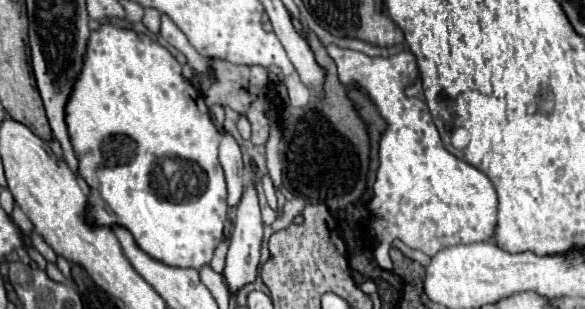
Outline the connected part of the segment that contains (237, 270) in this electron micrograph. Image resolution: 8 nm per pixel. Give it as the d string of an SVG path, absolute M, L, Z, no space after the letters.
M247 180L241 202L237 204L237 218L235 218L235 226L231 232L227 264L225 264L225 278L227 278L229 290L235 292L235 290L239 290L245 284L255 280L255 272L257 272L259 256L261 256L261 240L263 240L263 220L261 220L259 196L257 196L257 188L255 188L253 180Z

